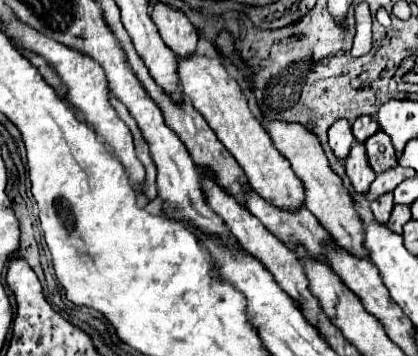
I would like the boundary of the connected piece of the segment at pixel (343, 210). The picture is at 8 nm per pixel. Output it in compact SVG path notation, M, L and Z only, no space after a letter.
M265 120L269 136L275 144L275 148L291 162L293 172L303 180L305 186L305 206L315 212L315 218L327 228L327 232L335 238L335 242L341 248L347 248L347 252L369 258L367 248L363 248L363 222L353 206L353 200L343 186L341 178L329 168L329 162L325 158L325 152L317 140L315 134L311 134L301 124L287 124L277 120Z

